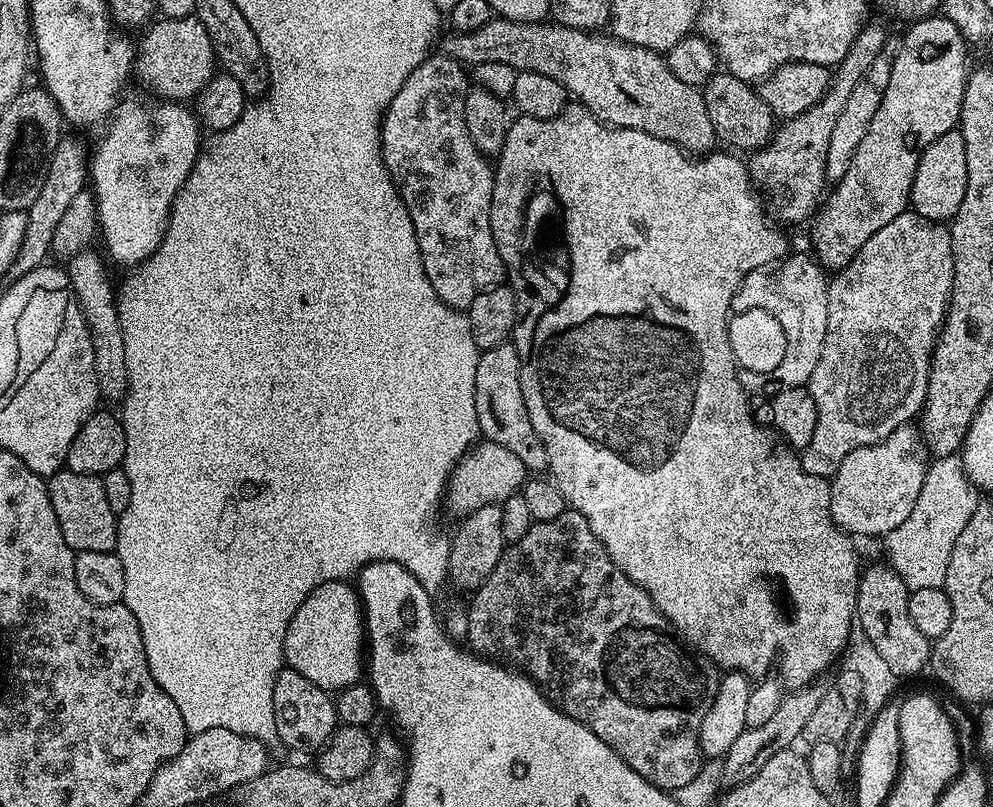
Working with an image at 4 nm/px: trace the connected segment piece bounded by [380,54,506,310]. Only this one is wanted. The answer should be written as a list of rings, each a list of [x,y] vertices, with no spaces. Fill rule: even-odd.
[[[443,54],[429,55],[422,66],[402,82],[402,90],[394,94],[380,126],[380,152],[384,155],[388,173],[398,178],[400,197],[414,222],[414,234],[418,238],[426,278],[430,278],[434,294],[438,294],[446,306],[457,310],[468,309],[480,292],[499,285],[506,276],[490,230],[494,168],[489,157],[483,156],[474,146],[466,130],[464,93],[470,87],[470,80],[464,77],[464,72],[465,65],[459,60]]]

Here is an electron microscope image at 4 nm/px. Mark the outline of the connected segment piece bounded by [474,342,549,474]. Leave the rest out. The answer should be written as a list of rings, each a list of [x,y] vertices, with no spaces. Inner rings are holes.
[[[505,342],[481,351],[478,374],[474,374],[474,402],[483,439],[506,446],[529,473],[544,474],[549,471],[546,446],[542,446],[542,438],[534,430],[522,398],[520,359],[515,343]]]

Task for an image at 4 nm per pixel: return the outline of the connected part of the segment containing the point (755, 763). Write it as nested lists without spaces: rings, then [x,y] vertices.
[[[813,682],[804,688],[789,691],[785,695],[784,701],[778,706],[778,710],[774,710],[774,715],[763,726],[745,728],[742,734],[738,734],[734,746],[730,746],[730,750],[723,757],[723,783],[735,786],[746,782],[750,778],[754,778],[754,774],[758,774],[758,770],[762,770],[762,766],[766,766],[766,762],[770,762],[770,758],[774,758],[774,754],[791,749],[795,745],[792,743],[803,737],[806,721],[813,716],[818,702],[822,702],[824,689],[823,683]]]

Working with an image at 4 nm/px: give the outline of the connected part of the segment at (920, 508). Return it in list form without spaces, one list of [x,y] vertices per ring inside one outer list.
[[[959,455],[937,457],[929,465],[910,517],[884,538],[887,561],[910,592],[943,587],[954,543],[962,534],[977,503],[977,491],[969,482]]]

